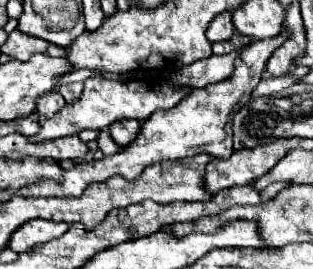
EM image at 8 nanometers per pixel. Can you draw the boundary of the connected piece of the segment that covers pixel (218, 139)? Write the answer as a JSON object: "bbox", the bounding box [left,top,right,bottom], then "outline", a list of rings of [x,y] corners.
{"bbox":[40,34,284,198],"outline":[[[284,34],[268,42],[252,42],[238,56],[232,78],[200,90],[192,90],[192,94],[186,96],[172,110],[156,110],[148,118],[148,122],[140,126],[140,134],[136,136],[136,142],[122,146],[116,154],[104,156],[102,160],[88,162],[88,164],[74,164],[72,168],[62,170],[60,182],[42,180],[40,196],[64,196],[64,198],[80,196],[86,190],[86,186],[92,182],[104,182],[116,174],[122,174],[126,178],[136,178],[146,166],[162,160],[176,160],[192,154],[210,154],[214,158],[228,158],[232,154],[232,118],[244,104],[250,102],[252,90],[258,86],[260,74],[270,54],[280,46],[280,42],[284,42]]]}

